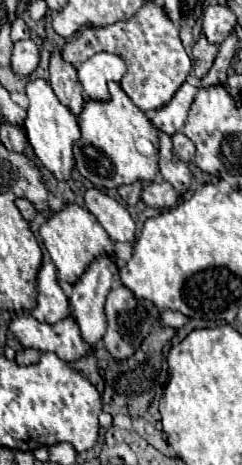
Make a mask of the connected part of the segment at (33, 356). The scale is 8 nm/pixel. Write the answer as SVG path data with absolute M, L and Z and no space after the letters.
M22 348L20 352L16 352L16 362L22 366L34 364L34 362L38 362L38 358L40 358L40 352L32 350L32 348Z

